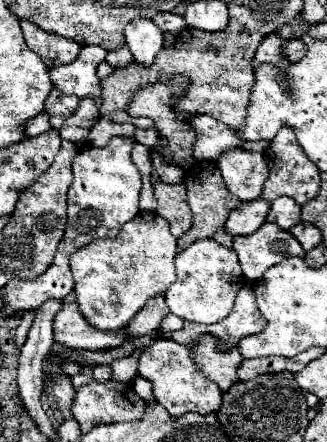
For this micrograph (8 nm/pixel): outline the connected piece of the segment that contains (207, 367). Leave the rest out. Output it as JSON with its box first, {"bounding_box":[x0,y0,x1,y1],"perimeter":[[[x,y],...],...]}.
{"bounding_box":[190,335,242,393],"perimeter":[[[200,335],[196,345],[190,347],[194,363],[200,373],[214,381],[224,393],[238,383],[238,367],[242,363],[240,351],[236,347],[222,351],[218,347],[218,339],[214,335]]]}

